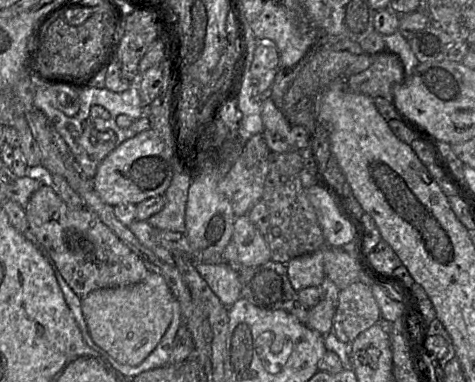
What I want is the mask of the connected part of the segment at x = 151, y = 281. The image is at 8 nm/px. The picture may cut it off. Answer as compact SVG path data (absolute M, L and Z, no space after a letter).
M150 272L137 284L90 292L81 299L81 309L95 344L117 362L137 366L157 347L169 327L174 300L164 277Z

